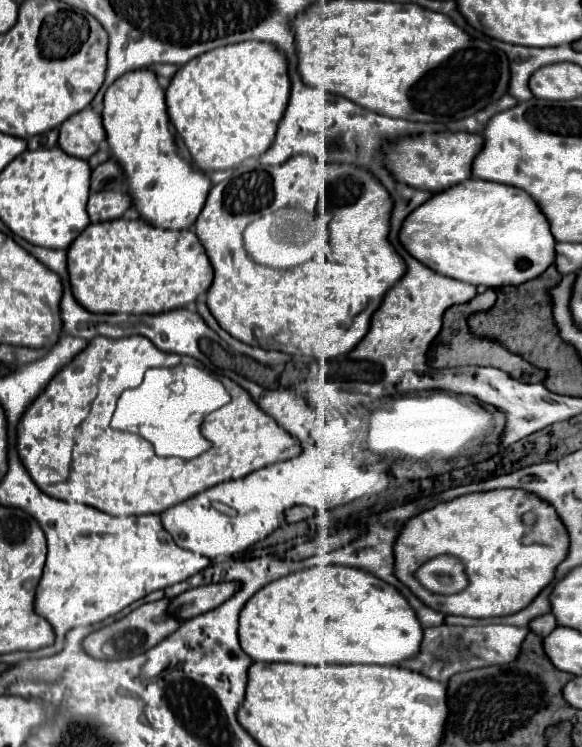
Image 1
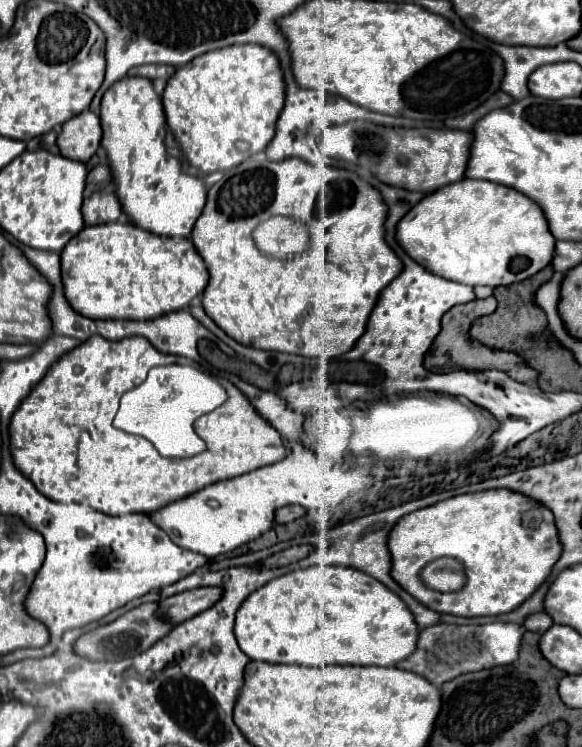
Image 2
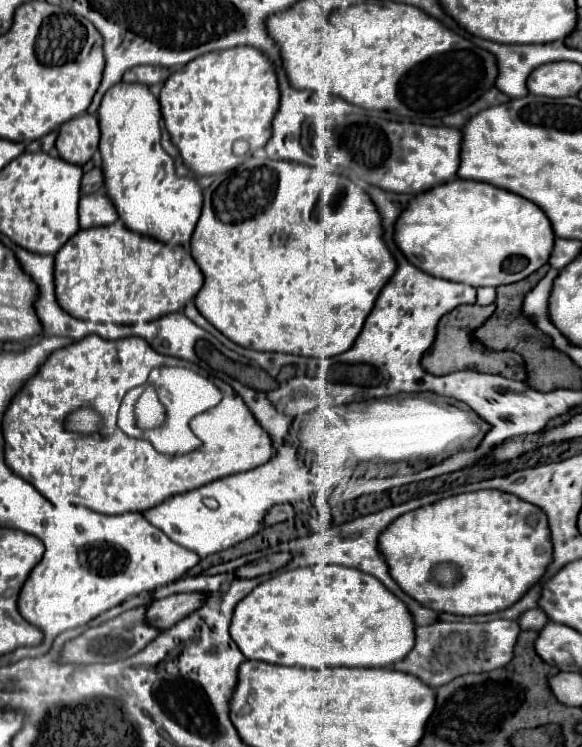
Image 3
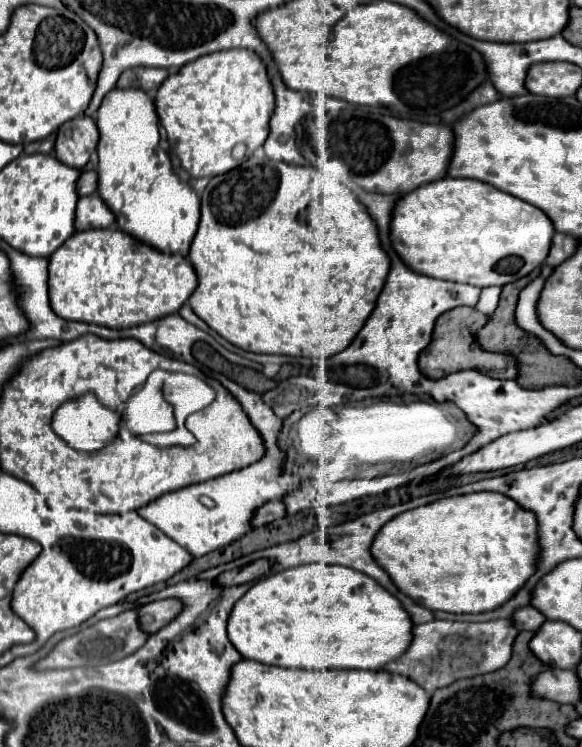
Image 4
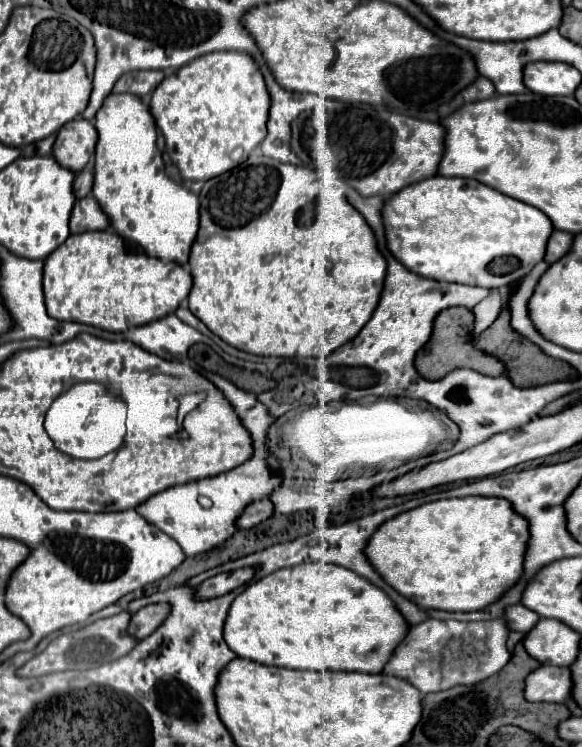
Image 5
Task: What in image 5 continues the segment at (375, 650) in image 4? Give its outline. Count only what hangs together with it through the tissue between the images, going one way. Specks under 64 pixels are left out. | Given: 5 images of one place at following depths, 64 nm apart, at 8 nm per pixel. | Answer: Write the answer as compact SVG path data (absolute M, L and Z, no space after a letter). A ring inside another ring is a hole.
M310 562L276 570L270 576L248 584L248 588L230 606L224 624L224 640L240 658L248 658L266 666L378 674L390 660L392 652L406 638L408 628L410 626L400 620L400 612L392 608L392 600L388 600L380 588L368 584L364 576L358 576L356 572L336 564Z

